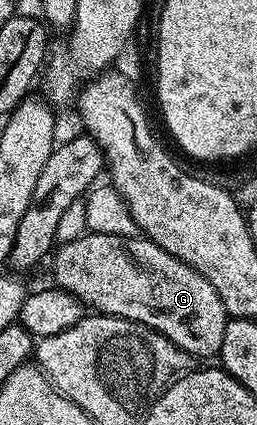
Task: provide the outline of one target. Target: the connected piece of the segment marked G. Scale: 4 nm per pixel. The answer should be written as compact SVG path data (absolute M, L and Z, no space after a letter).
M85 232L77 240L62 243L54 251L50 262L51 274L55 277L54 285L77 296L84 307L100 314L112 314L115 318L145 324L151 330L164 334L169 341L177 344L177 348L190 354L192 359L218 355L229 315L221 304L221 296L217 296L217 288L213 288L213 284L209 284L201 272L189 268L189 264L177 260L177 256L165 252L165 248L161 248L152 238Z

